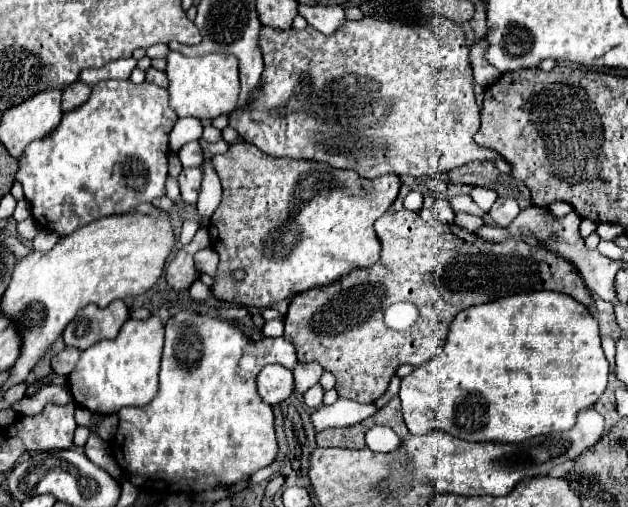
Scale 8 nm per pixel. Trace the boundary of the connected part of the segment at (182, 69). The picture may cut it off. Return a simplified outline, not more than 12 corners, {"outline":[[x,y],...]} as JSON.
{"outline":[[168,52],[170,106],[212,120],[238,102],[232,54]]}

